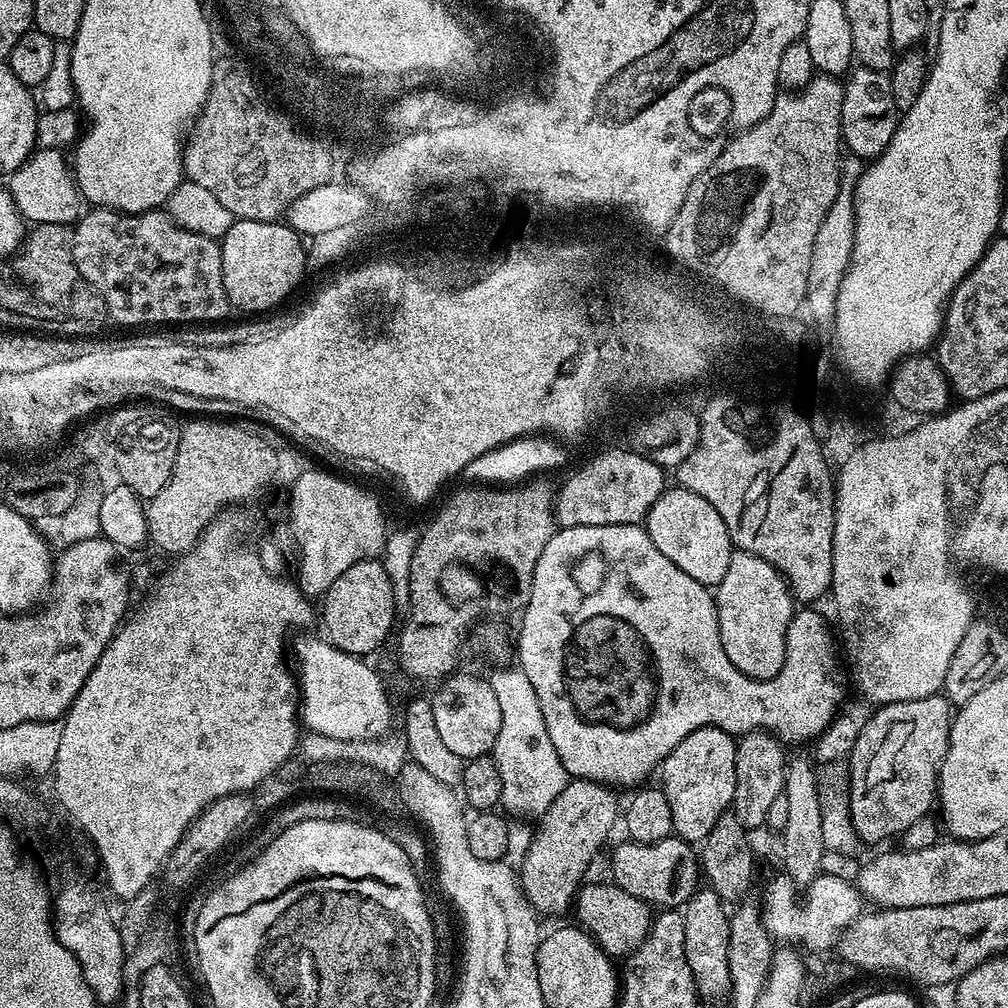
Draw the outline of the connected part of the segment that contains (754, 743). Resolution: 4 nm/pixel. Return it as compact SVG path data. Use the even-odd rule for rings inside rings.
M745 732L736 740L736 773L734 774L734 798L731 811L745 829L763 829L769 807L774 798L784 791L786 765L785 745L770 732Z

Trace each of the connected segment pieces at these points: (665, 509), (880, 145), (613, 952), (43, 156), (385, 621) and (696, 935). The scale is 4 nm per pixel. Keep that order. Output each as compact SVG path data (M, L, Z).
M679 486L669 487L650 506L646 527L650 534L650 542L678 566L678 570L690 574L694 582L702 582L706 586L715 586L726 578L726 570L730 567L730 558L734 545L726 530L726 522L697 492L691 492Z
M859 66L853 67L843 81L844 97L840 111L840 138L845 149L848 148L864 162L871 162L884 152L890 138L896 132L898 113L891 89L888 72L879 72Z
M615 882L608 884L585 883L576 894L574 913L584 931L591 934L606 955L613 958L627 958L642 946L648 937L654 919L653 909L642 898L634 898L634 894L626 894Z
M40 148L33 151L21 168L7 177L8 191L12 193L20 215L29 225L67 224L75 225L81 215L82 197L76 186L76 177L70 160L58 148Z
M376 558L354 562L354 566L342 570L342 574L338 574L338 578L334 578L334 582L324 592L322 603L324 603L325 632L323 635L328 643L346 654L361 658L371 657L371 652L376 652L383 646L384 639L391 634L392 623L395 622L396 615L398 615L390 578L386 575L383 563Z
M701 886L682 906L686 926L686 962L690 962L690 974L696 976L696 995L701 1001L720 1000L732 990L728 947L732 921L729 909L718 898L714 889Z

